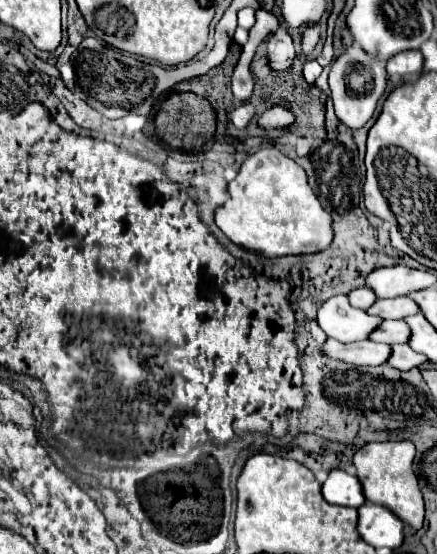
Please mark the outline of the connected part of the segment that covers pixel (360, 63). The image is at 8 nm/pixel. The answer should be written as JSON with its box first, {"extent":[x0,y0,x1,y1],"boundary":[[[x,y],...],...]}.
{"extent":[329,43,387,129],"boundary":[[[353,43],[331,65],[329,87],[333,93],[335,115],[351,129],[363,127],[371,119],[379,97],[385,93],[385,83],[387,83],[385,65],[371,57],[369,53],[365,53],[357,43]]]}

